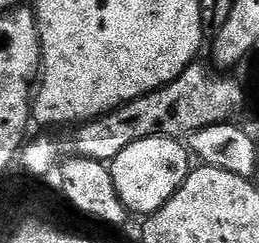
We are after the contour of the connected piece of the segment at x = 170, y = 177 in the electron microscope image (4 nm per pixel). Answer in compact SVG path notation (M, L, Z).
M156 136L139 139L130 144L109 162L109 168L113 187L117 187L117 195L123 206L127 208L128 214L143 213L142 215L150 215L161 207L165 207L165 203L169 203L169 199L173 199L173 195L177 195L177 191L183 186L185 179L192 171L193 157L188 146L182 140L169 136Z

